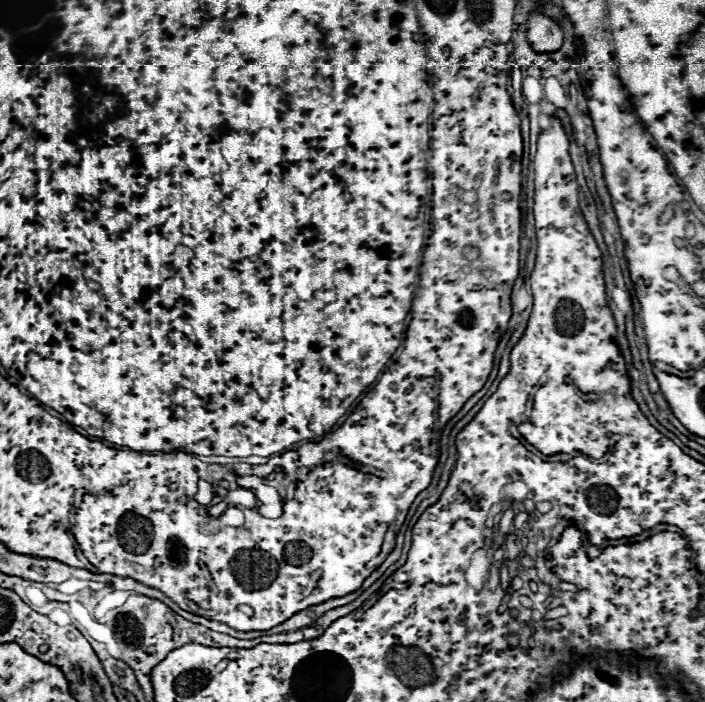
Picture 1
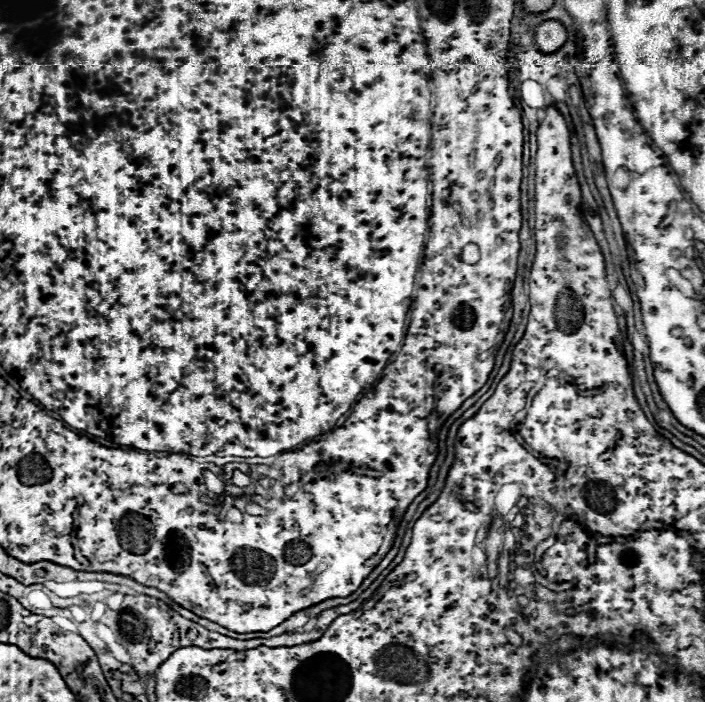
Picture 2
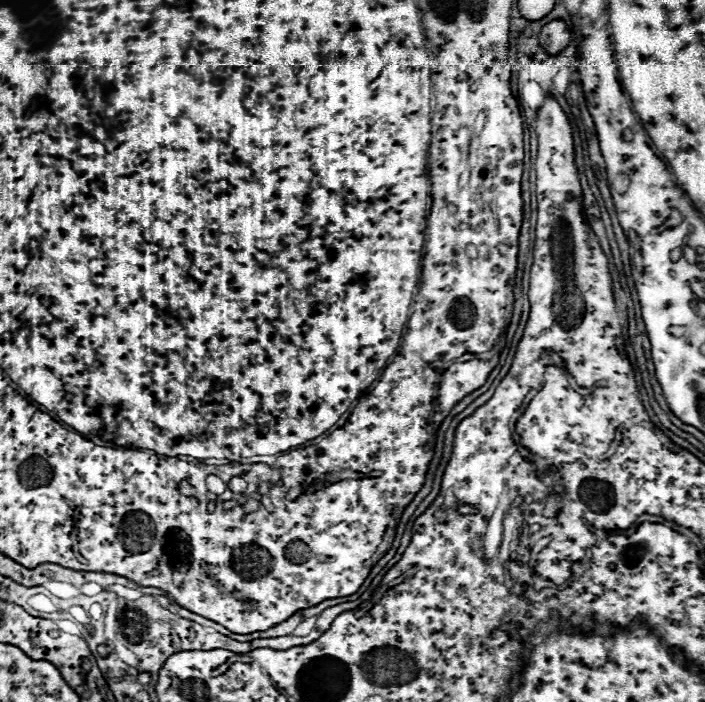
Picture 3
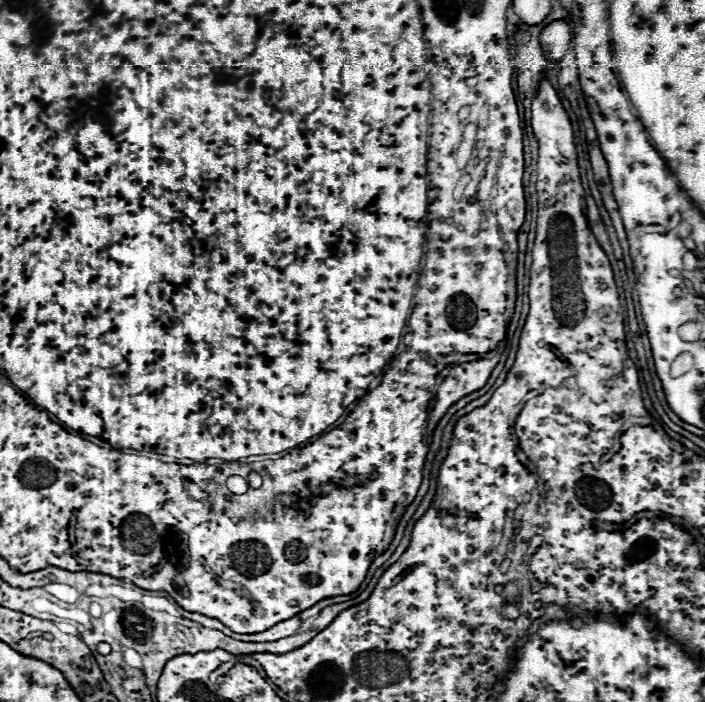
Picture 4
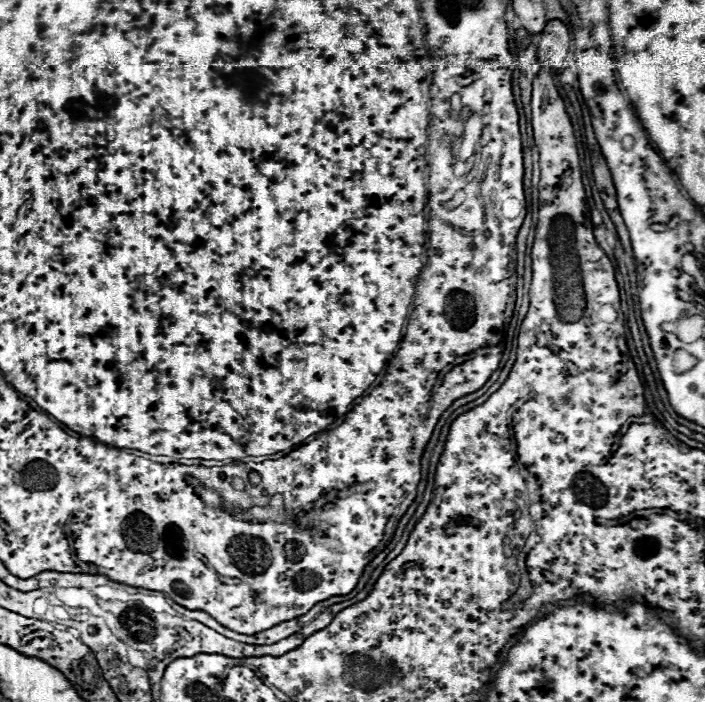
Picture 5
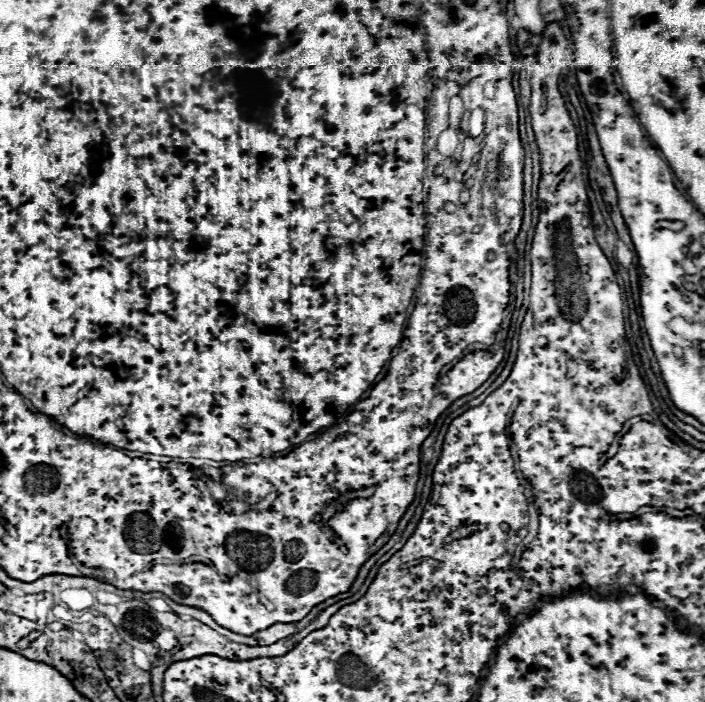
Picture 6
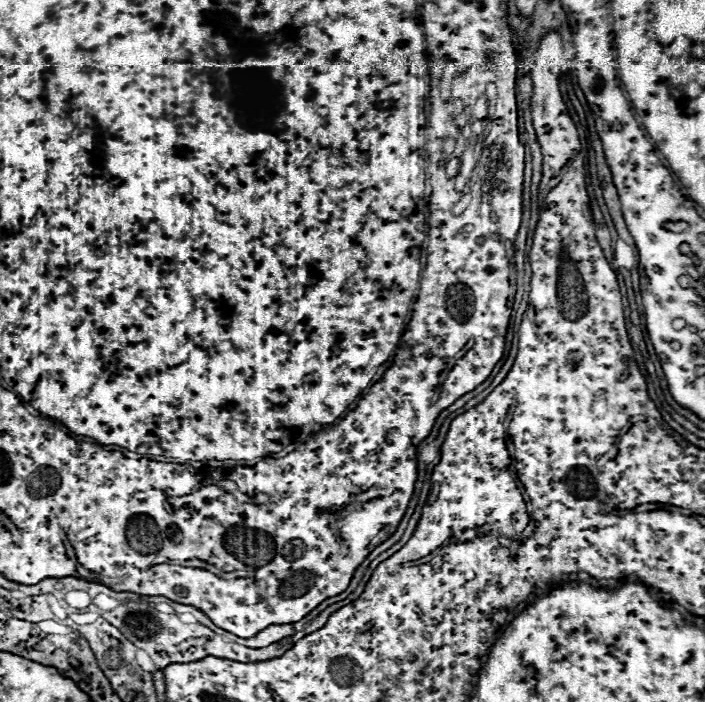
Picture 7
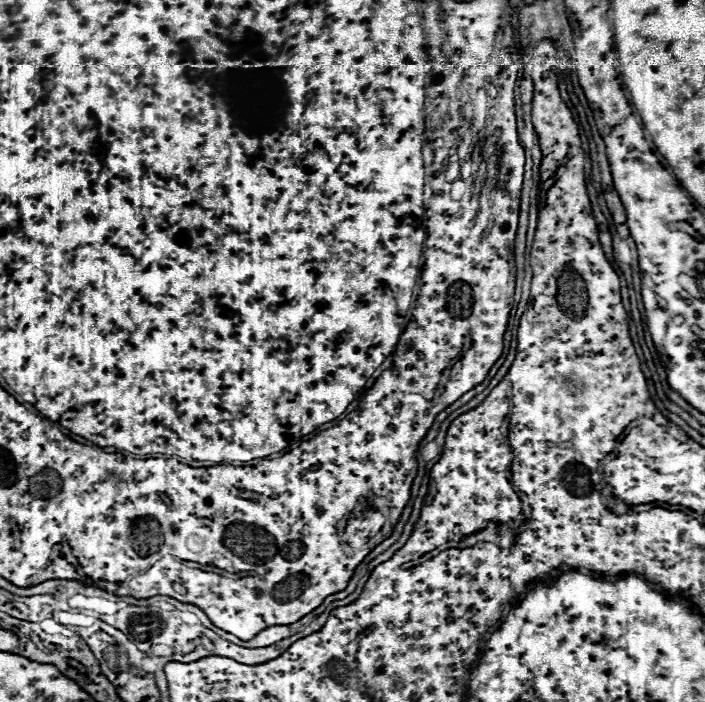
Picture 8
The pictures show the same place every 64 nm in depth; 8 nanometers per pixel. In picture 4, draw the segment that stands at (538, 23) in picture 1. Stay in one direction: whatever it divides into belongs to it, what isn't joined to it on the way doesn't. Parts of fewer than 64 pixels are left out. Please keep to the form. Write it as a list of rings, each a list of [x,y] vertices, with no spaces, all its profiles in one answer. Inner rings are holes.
[[[562,20],[550,22],[550,24],[542,30],[542,34],[540,34],[542,50],[544,50],[544,54],[546,54],[546,58],[548,58],[550,62],[556,62],[556,60],[564,58],[570,40],[572,40],[570,28],[568,28],[568,24],[562,22]]]

